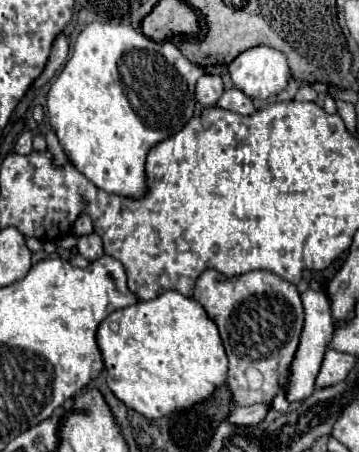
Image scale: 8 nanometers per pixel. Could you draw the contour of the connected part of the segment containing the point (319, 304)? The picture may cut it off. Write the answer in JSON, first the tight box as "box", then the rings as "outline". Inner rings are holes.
{"box":[286,288,334,402],"outline":[[[308,288],[306,292],[302,292],[302,304],[304,304],[304,312],[306,312],[306,322],[304,322],[304,330],[300,336],[298,354],[290,368],[290,378],[288,378],[288,388],[286,388],[286,398],[290,402],[302,402],[316,390],[316,376],[320,372],[320,364],[322,364],[326,346],[330,342],[330,334],[334,330],[332,308],[330,308],[328,296],[322,290],[316,292],[312,288]]]}

